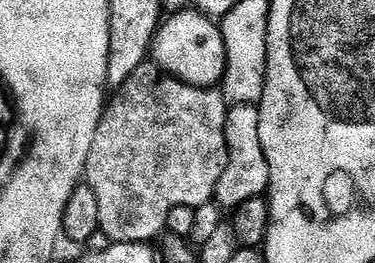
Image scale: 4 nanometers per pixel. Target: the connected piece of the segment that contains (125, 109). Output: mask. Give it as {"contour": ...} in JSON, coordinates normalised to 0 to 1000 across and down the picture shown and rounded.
{"contour":[[[384,240],[376,255],[365,255],[365,270],[355,270],[355,285],[344,285],[344,300],[333,300],[333,316],[315,327],[304,342],[307,373],[283,388],[275,418],[275,449],[264,460],[259,483],[259,513],[248,513],[248,559],[237,559],[237,605],[227,646],[227,696],[248,726],[248,741],[259,741],[259,833],[264,837],[264,886],[285,897],[288,920],[304,924],[373,924],[411,920],[411,901],[424,882],[445,871],[445,837],[451,810],[467,787],[509,787],[528,795],[536,779],[565,776],[573,730],[579,726],[579,696],[589,681],[589,665],[600,654],[600,620],[605,616],[605,532],[600,529],[600,498],[605,494],[605,422],[608,395],[595,380],[592,350],[576,346],[571,335],[539,338],[523,323],[507,323],[491,308],[477,308],[469,293],[459,293],[435,274],[421,247],[411,240]]]}

